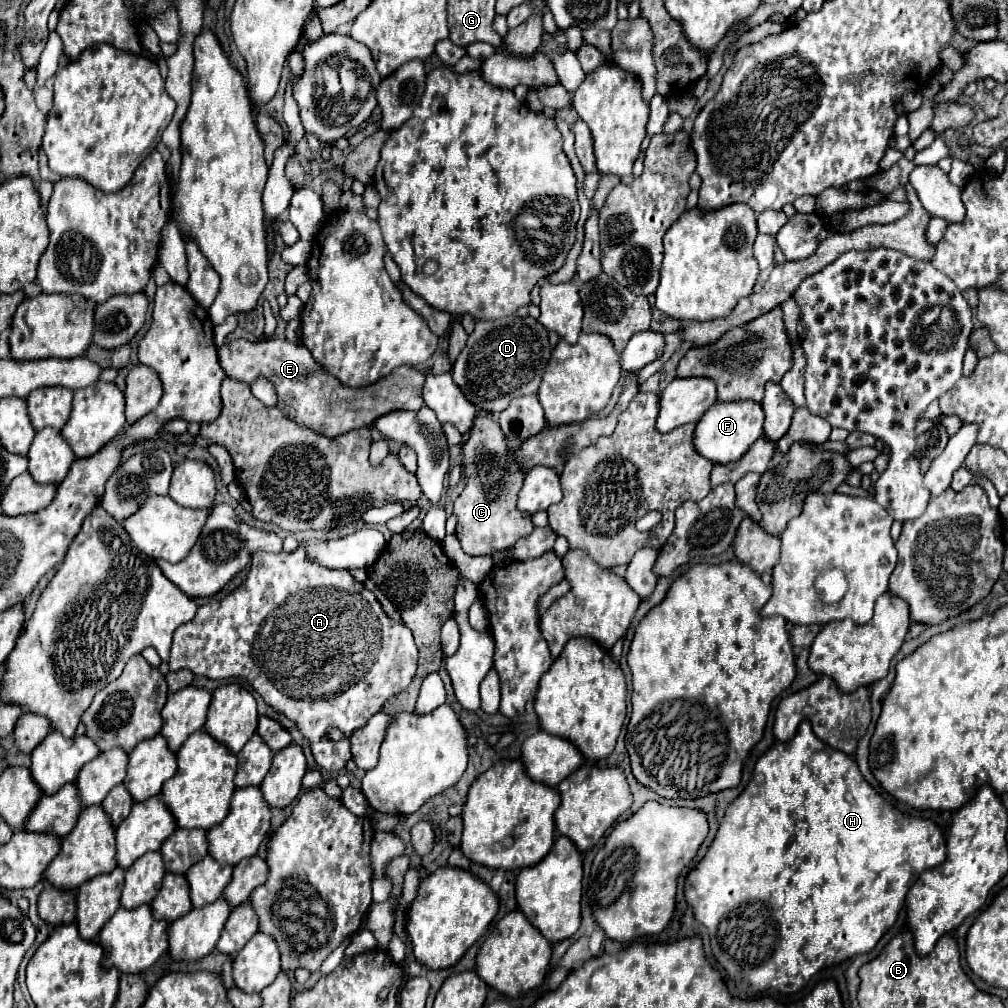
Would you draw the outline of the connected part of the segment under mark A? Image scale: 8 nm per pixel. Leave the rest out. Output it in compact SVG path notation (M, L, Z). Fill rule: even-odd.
M300 544L300 548L294 554L286 554L286 552L278 552L278 554L266 554L266 552L256 552L252 556L252 566L246 574L246 580L226 598L222 600L214 600L210 604L204 604L198 608L194 620L190 620L188 624L182 624L176 628L174 632L174 644L172 644L172 656L168 662L170 670L182 670L188 668L192 670L196 676L204 676L210 680L224 680L224 678L244 678L252 684L252 688L264 698L264 702L268 706L272 706L276 712L284 714L286 718L290 718L292 722L296 722L298 730L308 738L310 742L310 750L312 756L316 760L316 764L328 772L338 772L346 766L346 762L352 758L350 752L350 736L366 726L366 722L370 720L370 716L374 716L376 712L382 710L382 706L386 704L388 698L392 698L394 694L402 692L406 686L410 686L410 682L416 676L416 666L418 666L418 648L414 644L412 632L406 628L406 624L402 622L394 622L392 618L386 616L384 608L380 606L380 602L376 600L376 596L360 582L356 582L352 578L352 574L348 570L330 570L324 566L318 566L316 562L306 560L306 550L304 544ZM290 696L330 696L330 700L290 700ZM330 726L338 726L344 732L344 740L342 742L332 742L326 738L326 730Z

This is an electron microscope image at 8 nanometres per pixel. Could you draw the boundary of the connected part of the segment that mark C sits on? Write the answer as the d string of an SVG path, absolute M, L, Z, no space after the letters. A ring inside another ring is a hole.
M480 412L462 452L462 468L468 476L466 488L454 502L454 514L458 516L456 536L462 544L462 550L470 556L492 556L494 550L508 550L518 538L524 538L534 530L530 514L516 508L524 472L518 472L510 460L510 450L506 448L500 426L490 420L486 412Z

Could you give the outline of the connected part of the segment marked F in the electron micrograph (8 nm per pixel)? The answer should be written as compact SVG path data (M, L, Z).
M716 402L710 410L704 412L702 420L696 424L694 430L694 446L696 452L708 458L714 464L728 464L736 462L746 454L746 450L762 436L764 424L764 410L758 402Z

